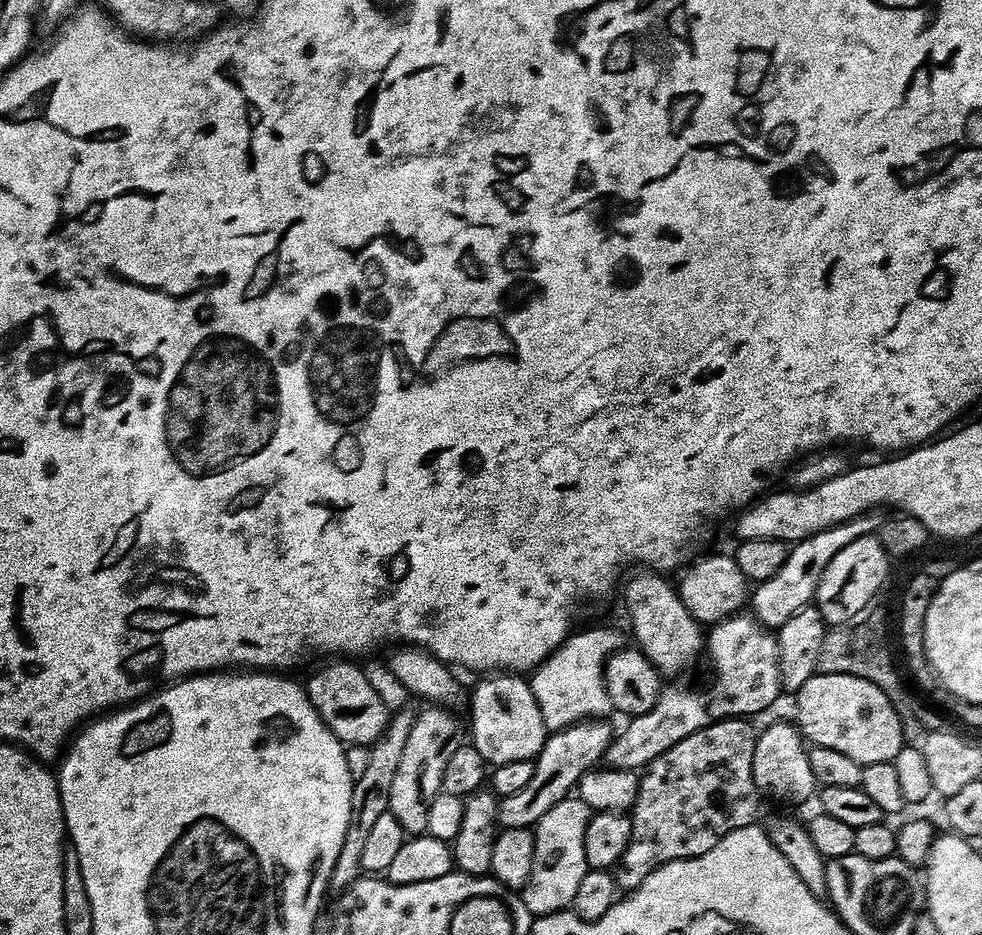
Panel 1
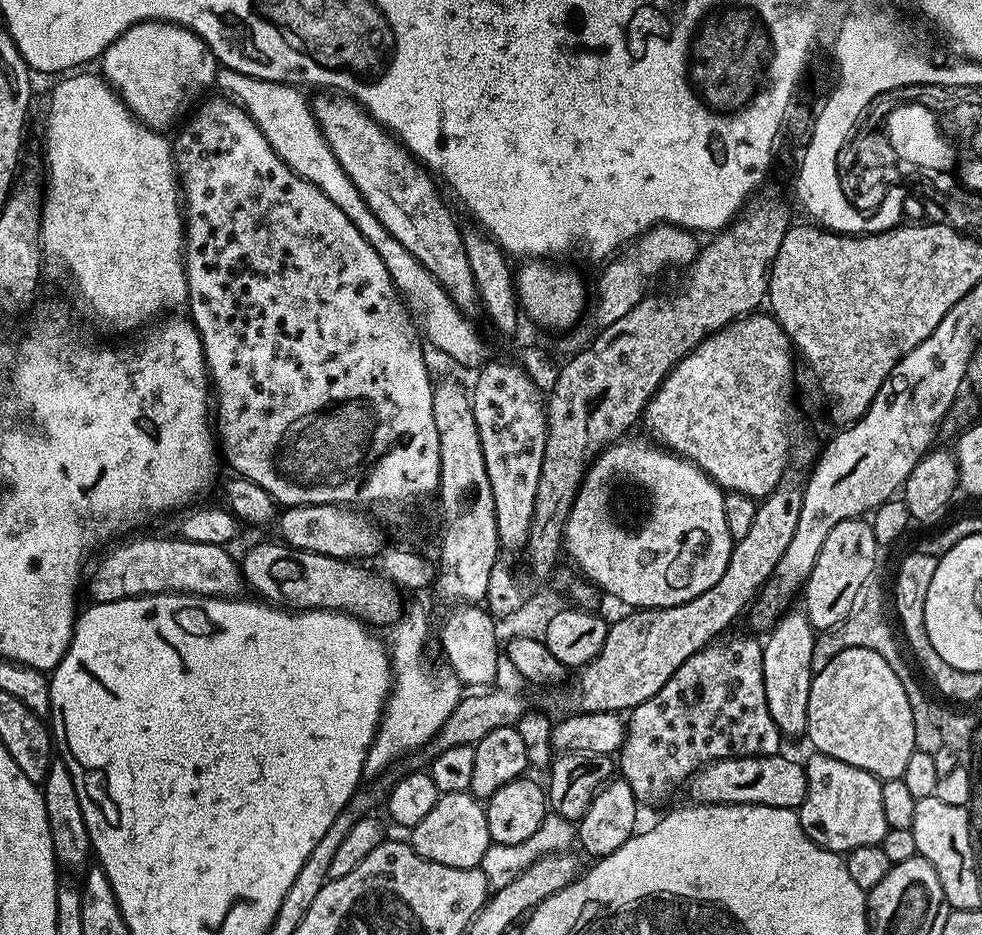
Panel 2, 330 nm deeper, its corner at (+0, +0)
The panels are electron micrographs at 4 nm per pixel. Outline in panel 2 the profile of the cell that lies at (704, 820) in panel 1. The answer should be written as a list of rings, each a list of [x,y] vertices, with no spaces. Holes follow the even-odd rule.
[[[732,635],[717,638],[701,652],[686,658],[654,698],[627,713],[624,745],[618,753],[618,772],[633,790],[638,805],[662,803],[671,792],[679,788],[681,791],[698,769],[716,760],[731,756],[774,756],[781,751],[782,735],[771,718],[763,686],[761,641],[752,636]]]

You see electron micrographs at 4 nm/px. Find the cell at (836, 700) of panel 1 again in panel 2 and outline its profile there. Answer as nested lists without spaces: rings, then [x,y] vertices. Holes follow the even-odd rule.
[[[847,648],[842,650],[842,654],[834,654],[834,658],[826,662],[825,668],[813,675],[807,738],[819,755],[838,758],[838,762],[858,766],[881,782],[903,777],[906,758],[910,758],[910,754],[916,751],[914,714],[910,710],[910,698],[906,698],[906,690],[902,690],[902,682],[895,668],[886,662],[886,658],[882,658],[882,654],[865,648]]]

